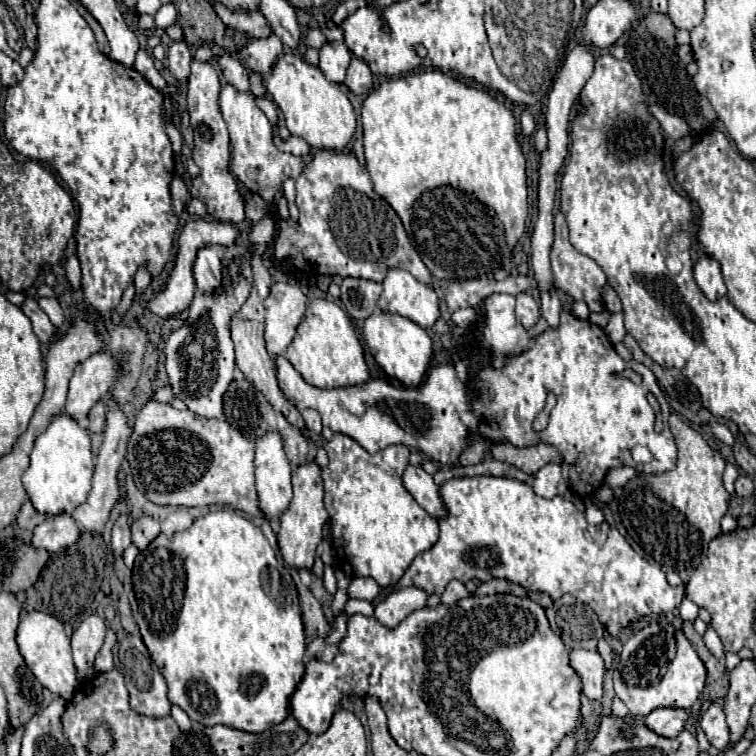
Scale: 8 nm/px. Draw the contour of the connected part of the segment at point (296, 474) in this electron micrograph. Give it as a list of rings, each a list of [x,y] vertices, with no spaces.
[[[317,462],[301,464],[293,470],[293,500],[281,514],[281,528],[277,534],[283,560],[293,568],[311,568],[315,560],[315,548],[321,542],[321,530],[327,522],[327,510],[323,506],[323,480]]]

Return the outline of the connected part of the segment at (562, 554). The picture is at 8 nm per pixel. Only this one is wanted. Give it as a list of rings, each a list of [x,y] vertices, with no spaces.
[[[495,476],[453,478],[439,488],[439,496],[447,510],[447,514],[439,518],[441,536],[429,550],[411,562],[407,572],[397,582],[397,588],[415,584],[427,590],[427,594],[443,594],[451,580],[467,582],[477,578],[485,582],[491,578],[503,578],[521,584],[531,592],[547,592],[553,600],[561,598],[563,594],[575,594],[581,602],[595,610],[611,636],[617,636],[617,632],[621,632],[633,620],[633,616],[641,618],[647,614],[661,614],[681,604],[683,586],[671,588],[659,564],[649,564],[647,559],[639,556],[619,534],[619,530],[607,522],[599,526],[587,524],[585,514],[563,496],[547,500],[537,496],[531,484],[519,482],[515,478]]]

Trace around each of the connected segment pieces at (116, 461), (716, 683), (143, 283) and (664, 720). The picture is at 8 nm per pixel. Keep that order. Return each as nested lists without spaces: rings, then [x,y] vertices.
[[[109,400],[109,410],[107,410],[107,428],[105,428],[105,438],[101,444],[101,450],[97,454],[97,462],[95,462],[95,472],[93,472],[93,488],[87,496],[87,502],[83,502],[83,506],[77,506],[71,512],[71,518],[81,526],[81,530],[87,530],[89,534],[103,534],[105,524],[109,520],[111,510],[117,506],[119,502],[119,480],[117,480],[117,470],[125,458],[125,448],[127,448],[127,440],[131,436],[131,428],[127,426],[127,418],[125,414],[117,408],[117,404],[113,400]]]
[[[683,622],[683,632],[689,638],[689,642],[693,644],[695,652],[699,654],[699,658],[703,660],[705,668],[707,668],[707,688],[709,688],[709,694],[713,698],[725,698],[727,686],[729,686],[729,676],[727,676],[725,666],[719,666],[719,660],[707,650],[703,638],[693,630],[691,622]]]
[[[141,264],[141,266],[139,266],[139,270],[137,270],[135,276],[133,276],[133,282],[135,282],[137,294],[141,294],[141,292],[149,286],[149,282],[151,282],[151,274],[149,274],[149,270],[147,270],[147,264]]]
[[[657,708],[653,710],[647,718],[645,718],[645,724],[661,734],[661,736],[667,736],[667,738],[675,738],[683,728],[685,728],[685,722],[687,722],[687,712],[685,710],[679,710],[679,708]]]

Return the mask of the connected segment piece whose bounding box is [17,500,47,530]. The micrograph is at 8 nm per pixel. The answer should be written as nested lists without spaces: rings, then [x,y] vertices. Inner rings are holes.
[[[27,500],[27,502],[23,504],[19,516],[17,516],[17,524],[19,524],[21,528],[25,528],[25,530],[33,530],[39,522],[43,522],[46,519],[47,516],[37,512],[37,510],[31,506],[31,502]]]

